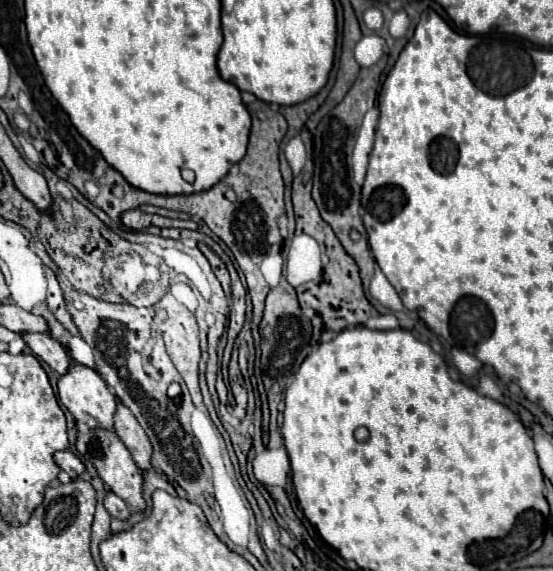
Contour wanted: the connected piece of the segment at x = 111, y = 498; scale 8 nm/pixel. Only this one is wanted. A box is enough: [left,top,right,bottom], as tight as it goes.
[105,491,131,519]

